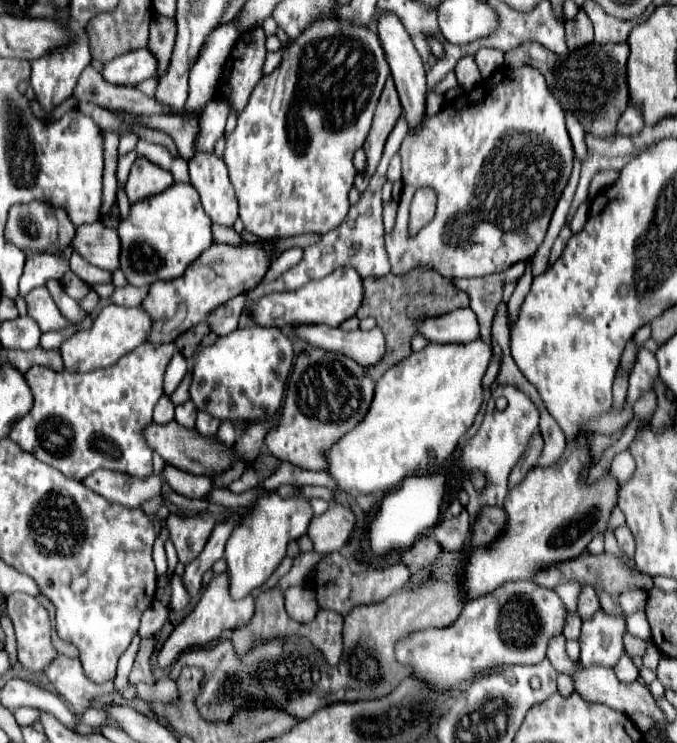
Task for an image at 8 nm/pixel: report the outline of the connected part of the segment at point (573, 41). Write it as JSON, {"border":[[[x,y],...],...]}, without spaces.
{"border":[[[580,9],[574,19],[566,19],[564,25],[566,25],[568,49],[574,49],[574,47],[582,47],[586,43],[592,43],[592,39],[594,39],[594,27],[592,27],[592,21],[586,15],[584,9]]]}

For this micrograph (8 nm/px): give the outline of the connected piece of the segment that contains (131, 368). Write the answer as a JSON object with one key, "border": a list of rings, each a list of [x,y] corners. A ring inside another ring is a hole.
{"border":[[[142,343],[112,367],[90,373],[56,373],[32,365],[24,379],[34,395],[34,405],[8,437],[40,461],[80,481],[102,467],[138,477],[150,475],[152,451],[142,439],[142,427],[152,421],[152,411],[164,393],[164,371],[174,349],[174,343]]]}

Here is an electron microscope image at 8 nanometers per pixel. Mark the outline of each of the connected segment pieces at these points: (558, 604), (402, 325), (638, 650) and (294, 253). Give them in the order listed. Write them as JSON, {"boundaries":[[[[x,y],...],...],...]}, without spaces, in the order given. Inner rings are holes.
{"boundaries":[[[[510,581],[488,595],[468,601],[460,617],[442,629],[426,629],[408,635],[396,647],[396,661],[412,669],[412,677],[436,691],[462,681],[470,681],[478,673],[488,673],[498,665],[540,663],[552,637],[562,635],[568,609],[556,591],[534,581]]],[[[414,267],[414,271],[408,271],[400,277],[394,273],[388,273],[384,277],[366,277],[364,289],[366,289],[364,303],[358,309],[356,317],[358,319],[374,317],[378,321],[378,327],[380,329],[384,327],[384,337],[386,337],[386,355],[382,357],[382,361],[378,365],[366,367],[366,375],[372,381],[378,381],[382,377],[382,373],[386,373],[392,365],[400,363],[402,359],[406,359],[412,353],[410,339],[418,333],[416,331],[418,323],[422,323],[424,319],[430,319],[430,317],[440,317],[458,307],[470,305],[470,299],[466,293],[456,291],[454,285],[446,277],[442,277],[438,271],[426,269],[426,267]],[[382,295],[384,295],[384,301],[382,301]]],[[[628,631],[624,633],[624,649],[626,649],[626,653],[632,655],[632,657],[636,657],[636,655],[644,655],[646,649],[648,649],[650,645],[652,645],[650,639],[634,637],[634,635],[630,635]]],[[[292,247],[292,249],[284,251],[280,257],[276,257],[276,259],[270,263],[270,267],[268,267],[266,275],[264,275],[264,281],[278,279],[278,275],[282,275],[282,273],[288,271],[290,267],[294,267],[298,261],[302,261],[302,249]]]]}

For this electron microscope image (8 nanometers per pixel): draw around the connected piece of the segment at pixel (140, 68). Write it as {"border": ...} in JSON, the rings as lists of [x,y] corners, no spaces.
{"border":[[[136,49],[132,53],[120,55],[106,63],[102,75],[106,81],[116,85],[138,85],[158,73],[158,59],[150,49]]]}

